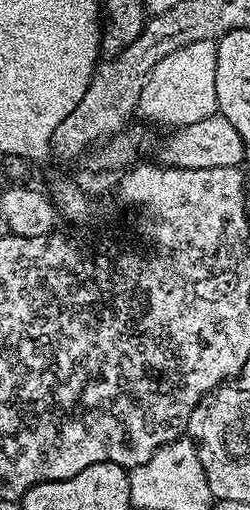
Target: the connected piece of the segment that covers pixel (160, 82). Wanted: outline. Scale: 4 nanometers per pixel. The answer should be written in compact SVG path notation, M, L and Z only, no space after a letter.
M216 41L190 42L190 46L174 50L174 54L162 58L162 62L153 66L148 81L142 86L136 111L141 117L144 115L156 124L165 124L168 130L190 126L188 116L192 116L192 122L202 122L202 118L215 116L218 109L214 74L218 74Z

